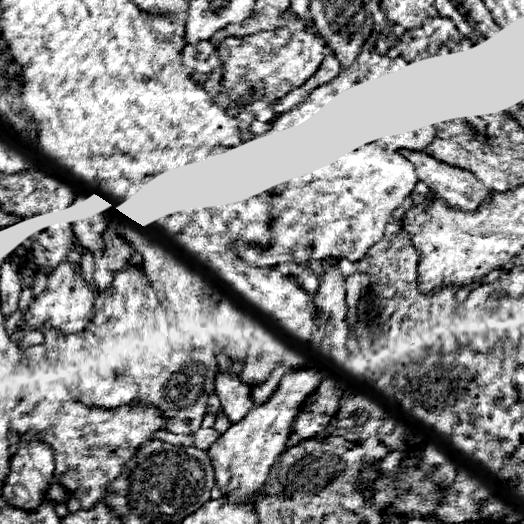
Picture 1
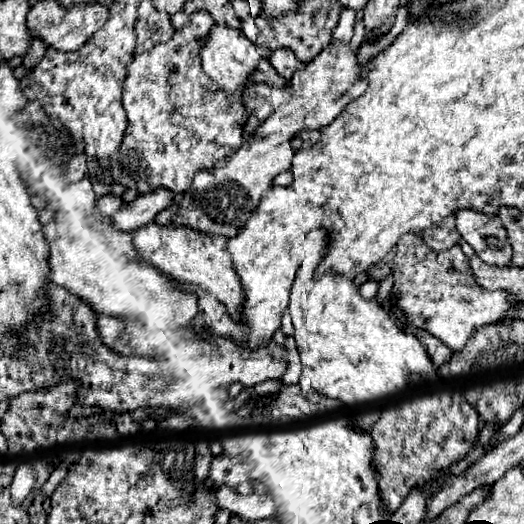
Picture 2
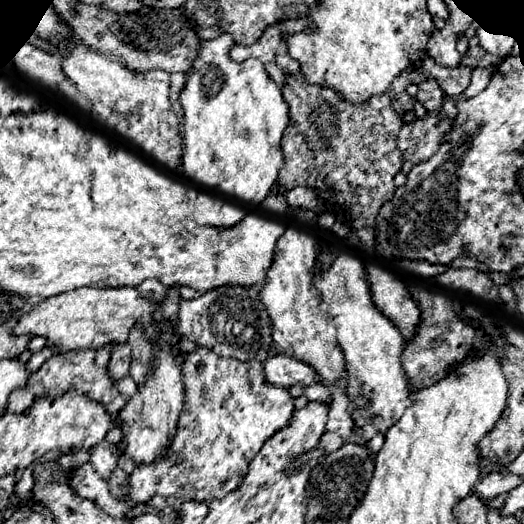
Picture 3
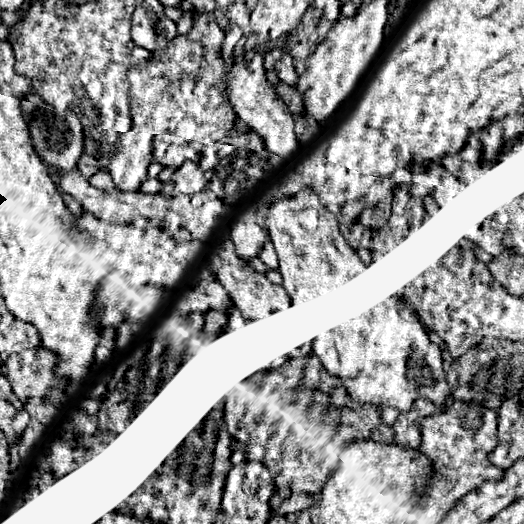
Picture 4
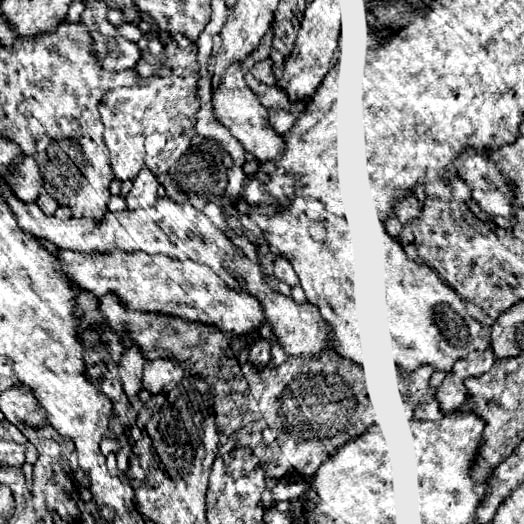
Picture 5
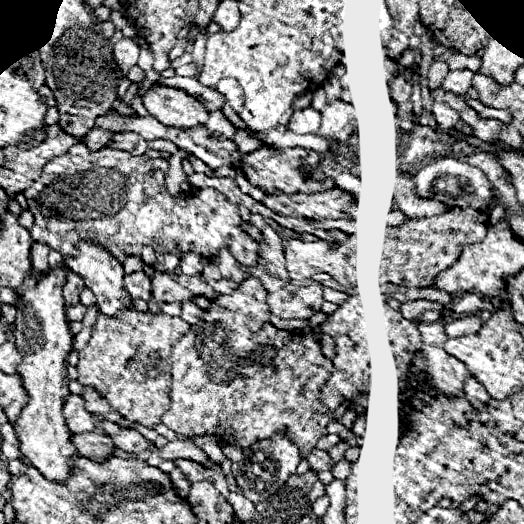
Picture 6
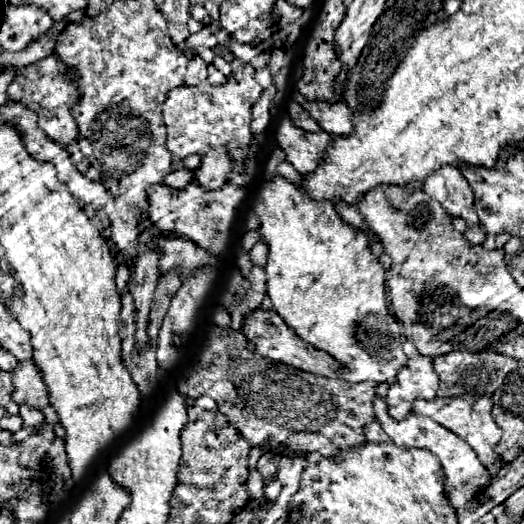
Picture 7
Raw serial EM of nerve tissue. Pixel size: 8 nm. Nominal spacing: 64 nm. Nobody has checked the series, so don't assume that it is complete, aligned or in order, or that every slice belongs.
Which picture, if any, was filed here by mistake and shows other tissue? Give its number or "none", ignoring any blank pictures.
6

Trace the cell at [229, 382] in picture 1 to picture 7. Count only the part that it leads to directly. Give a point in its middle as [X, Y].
[211, 177]

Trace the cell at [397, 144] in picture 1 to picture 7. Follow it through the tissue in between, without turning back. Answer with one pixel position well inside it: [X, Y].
[328, 291]

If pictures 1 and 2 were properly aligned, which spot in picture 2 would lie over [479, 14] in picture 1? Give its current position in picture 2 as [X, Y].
[477, 490]

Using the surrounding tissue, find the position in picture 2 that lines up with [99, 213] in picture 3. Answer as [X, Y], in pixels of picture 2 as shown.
[406, 159]

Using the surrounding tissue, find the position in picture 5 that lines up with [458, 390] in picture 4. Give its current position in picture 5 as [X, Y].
[501, 347]

